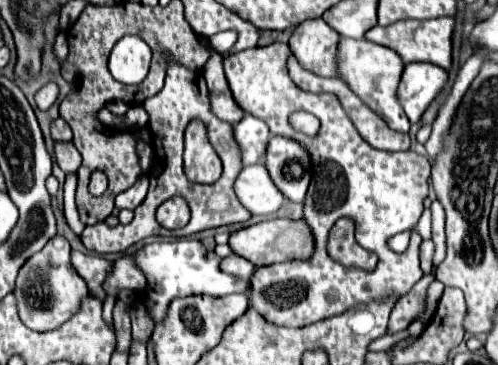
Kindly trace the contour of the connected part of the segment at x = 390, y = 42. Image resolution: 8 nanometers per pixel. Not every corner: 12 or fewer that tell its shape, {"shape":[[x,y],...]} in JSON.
{"shape":[[454,18],[374,26],[366,40],[404,64],[452,68]]}

